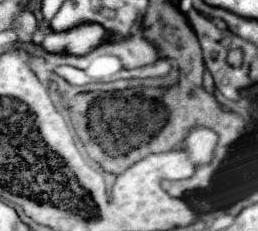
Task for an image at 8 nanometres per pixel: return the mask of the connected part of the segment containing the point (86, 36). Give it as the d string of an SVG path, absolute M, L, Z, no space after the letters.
M39 18L39 32L43 34L41 46L47 52L69 52L69 54L87 54L103 40L107 40L107 32L99 24L81 24L77 28L65 32L53 32L43 18Z

